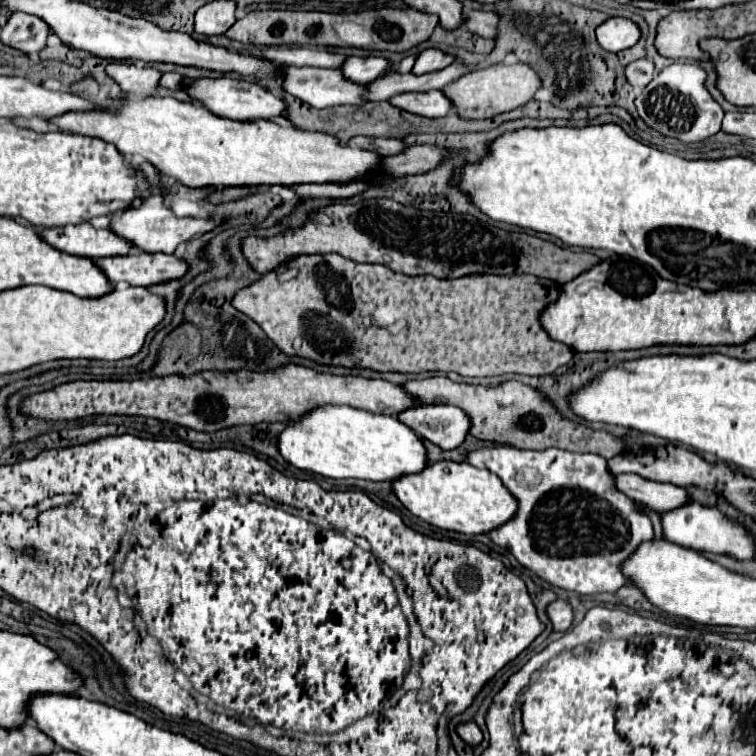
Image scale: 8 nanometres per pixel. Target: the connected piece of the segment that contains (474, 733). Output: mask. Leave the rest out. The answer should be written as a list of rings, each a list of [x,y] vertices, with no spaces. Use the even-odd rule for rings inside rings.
[[[464,722],[464,724],[456,726],[456,732],[466,744],[480,744],[482,742],[482,732],[476,726],[476,722]]]

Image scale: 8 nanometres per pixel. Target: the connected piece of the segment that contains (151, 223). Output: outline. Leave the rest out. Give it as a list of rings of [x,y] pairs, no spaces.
[[[152,192],[150,196],[144,196],[140,206],[136,208],[128,208],[116,216],[112,216],[112,226],[110,230],[114,230],[116,234],[120,234],[122,238],[130,240],[136,244],[138,250],[144,252],[164,252],[164,254],[174,254],[174,250],[178,248],[178,244],[192,240],[194,236],[206,234],[210,230],[214,230],[216,226],[220,226],[224,220],[216,220],[216,218],[178,218],[168,206],[164,206],[160,192]]]

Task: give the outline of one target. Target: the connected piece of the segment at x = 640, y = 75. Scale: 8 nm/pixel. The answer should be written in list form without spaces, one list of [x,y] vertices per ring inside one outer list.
[[[640,58],[640,60],[634,60],[626,66],[626,78],[632,86],[638,86],[638,88],[644,88],[650,80],[652,80],[652,74],[654,74],[654,62],[648,60],[648,58]]]

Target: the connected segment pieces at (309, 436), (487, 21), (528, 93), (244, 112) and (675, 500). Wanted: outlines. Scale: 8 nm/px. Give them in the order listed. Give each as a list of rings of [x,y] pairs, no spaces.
[[[322,406],[312,410],[312,414],[288,424],[278,446],[282,456],[296,468],[334,480],[362,478],[394,482],[406,474],[422,472],[428,464],[422,438],[396,416],[372,414],[350,406]]]
[[[474,10],[466,16],[464,28],[470,30],[472,34],[476,34],[476,36],[482,36],[482,38],[496,38],[498,22],[500,22],[500,16],[496,12],[478,12],[478,10]]]
[[[518,62],[518,64],[494,64],[490,68],[468,72],[462,78],[450,82],[446,88],[442,88],[442,92],[452,102],[460,118],[484,120],[526,104],[528,100],[532,100],[532,94],[538,88],[540,88],[538,76],[534,74],[534,70],[530,70],[530,66],[526,66],[524,62]]]
[[[200,78],[200,80],[190,82],[188,94],[196,102],[202,102],[206,108],[210,108],[214,114],[232,118],[232,120],[240,120],[240,122],[274,120],[274,118],[286,114],[286,102],[254,82],[232,80],[232,78]]]
[[[618,474],[616,486],[622,490],[626,496],[630,496],[636,502],[644,502],[656,512],[664,514],[674,508],[680,508],[690,502],[690,494],[686,488],[674,486],[674,484],[662,484],[662,482],[652,482],[646,480],[638,474]]]

